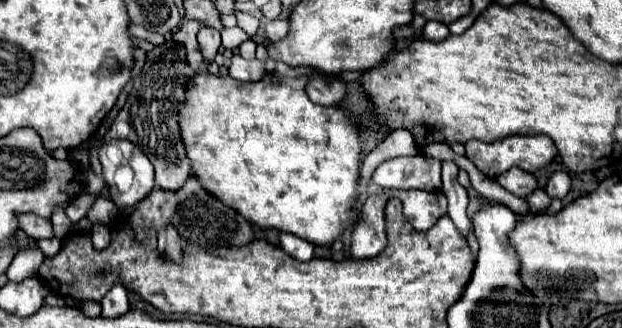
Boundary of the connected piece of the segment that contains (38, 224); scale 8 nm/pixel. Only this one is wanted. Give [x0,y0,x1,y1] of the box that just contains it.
[19,213,55,239]

